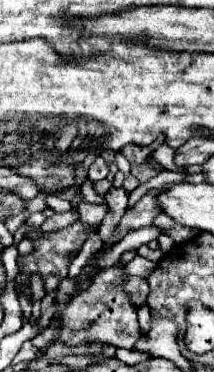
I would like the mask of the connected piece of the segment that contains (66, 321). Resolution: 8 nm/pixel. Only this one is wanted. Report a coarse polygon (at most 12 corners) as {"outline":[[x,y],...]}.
{"outline":[[123,263],[101,271],[31,343],[133,349]]}

